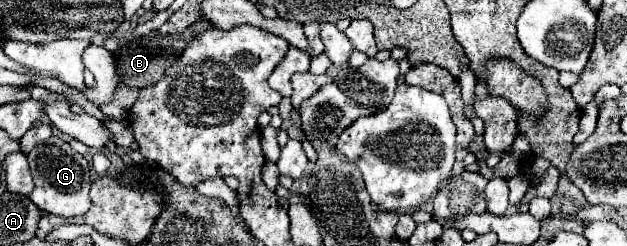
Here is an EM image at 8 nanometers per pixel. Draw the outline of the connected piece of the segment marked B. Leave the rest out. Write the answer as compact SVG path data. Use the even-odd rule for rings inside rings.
M196 22L192 26L188 26L182 34L160 34L160 32L150 32L146 36L140 36L140 38L132 38L130 42L126 42L124 46L118 48L118 54L114 54L116 58L116 68L118 68L118 74L120 74L120 82L126 84L126 86L132 86L132 88L146 88L146 86L152 86L156 84L162 76L164 76L164 70L176 62L176 58L180 56L180 52L186 48L186 44L196 36L200 34L204 28L208 28L208 22Z

